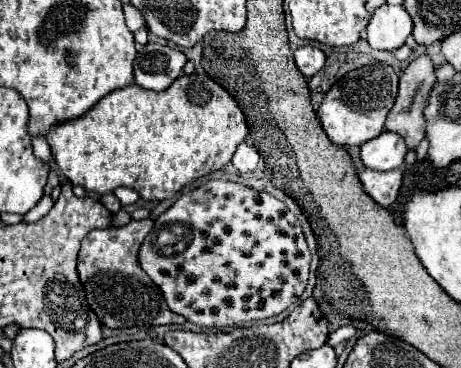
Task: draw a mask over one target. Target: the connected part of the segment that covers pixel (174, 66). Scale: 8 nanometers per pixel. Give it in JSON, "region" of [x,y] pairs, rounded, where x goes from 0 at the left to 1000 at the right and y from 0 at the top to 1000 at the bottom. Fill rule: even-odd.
{"region":[[[321,117],[291,160],[291,220],[312,242],[356,247],[395,204],[399,171],[395,139],[347,117]]]}

